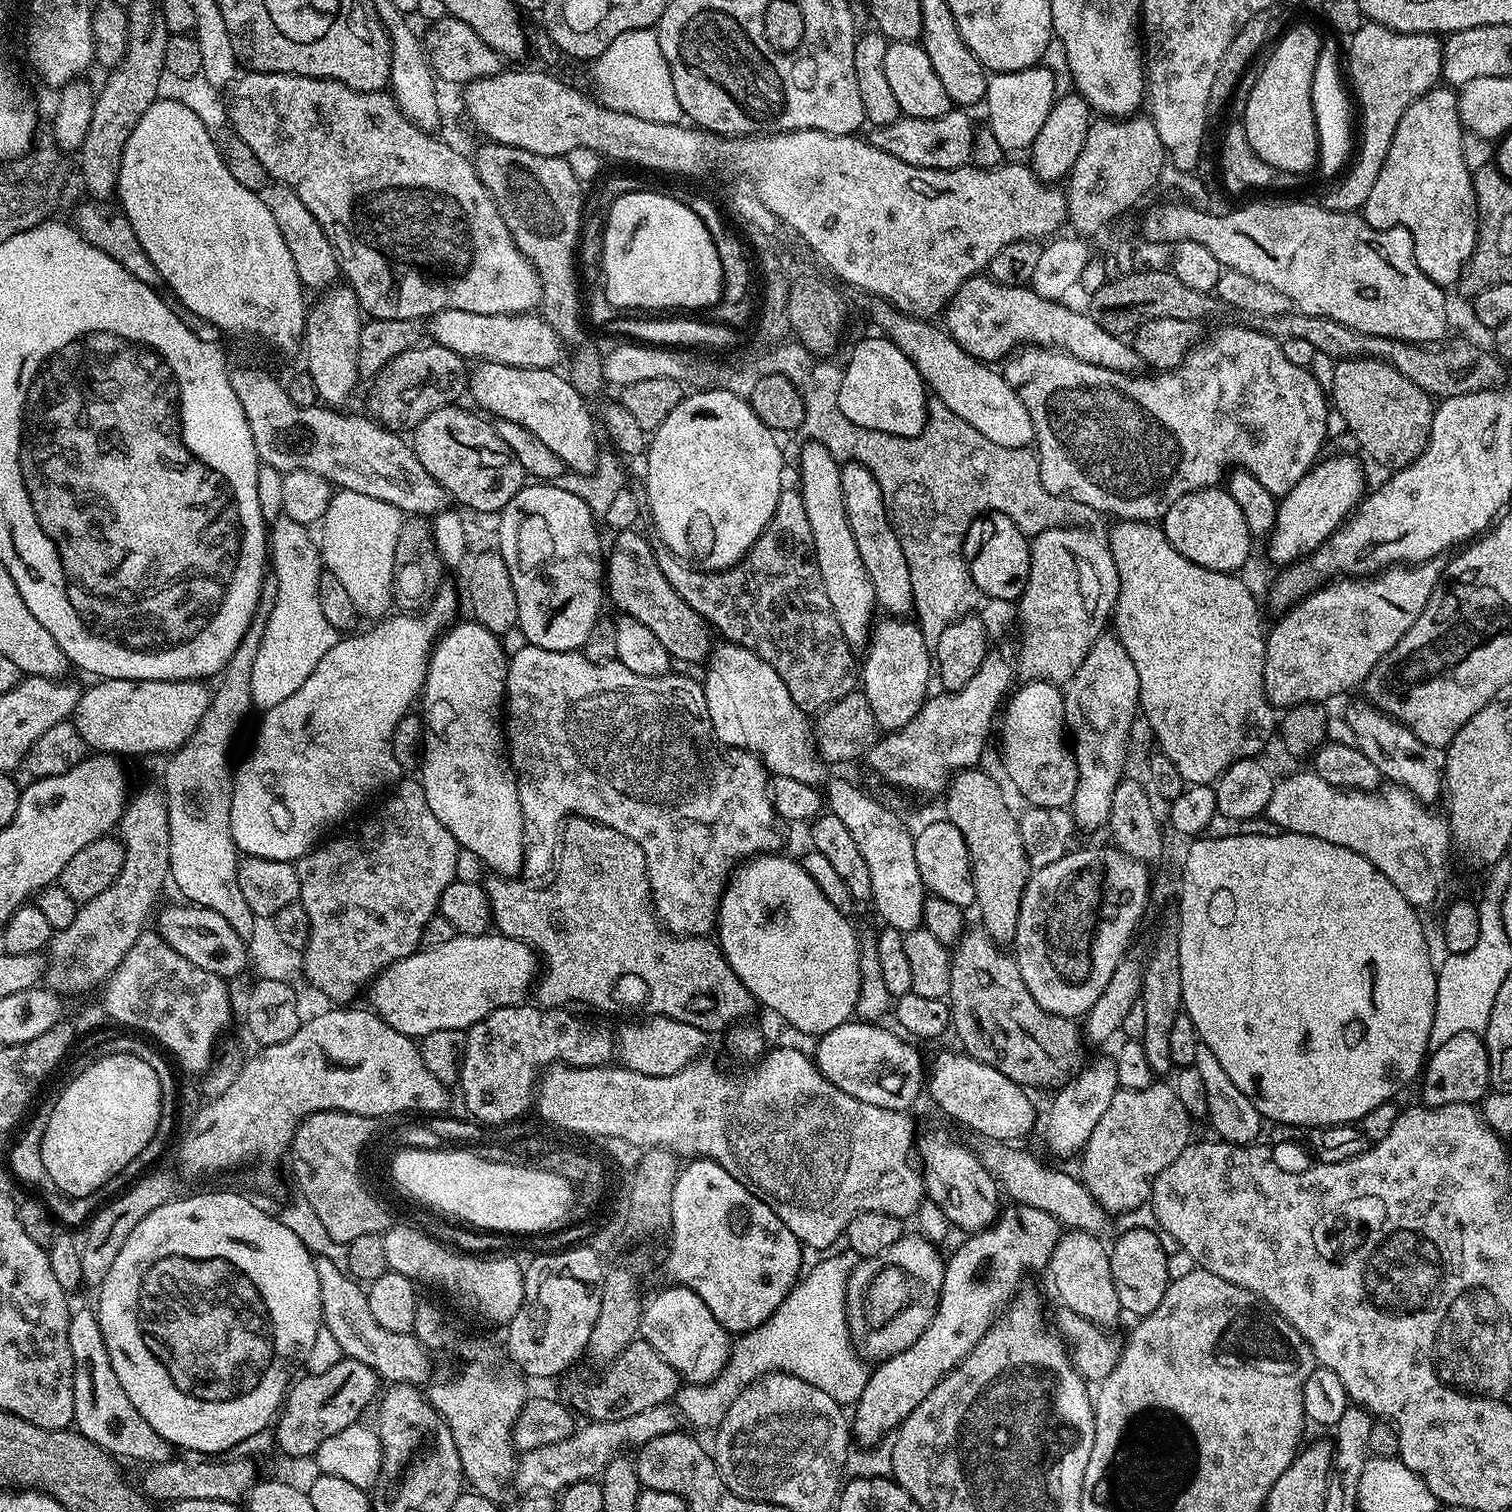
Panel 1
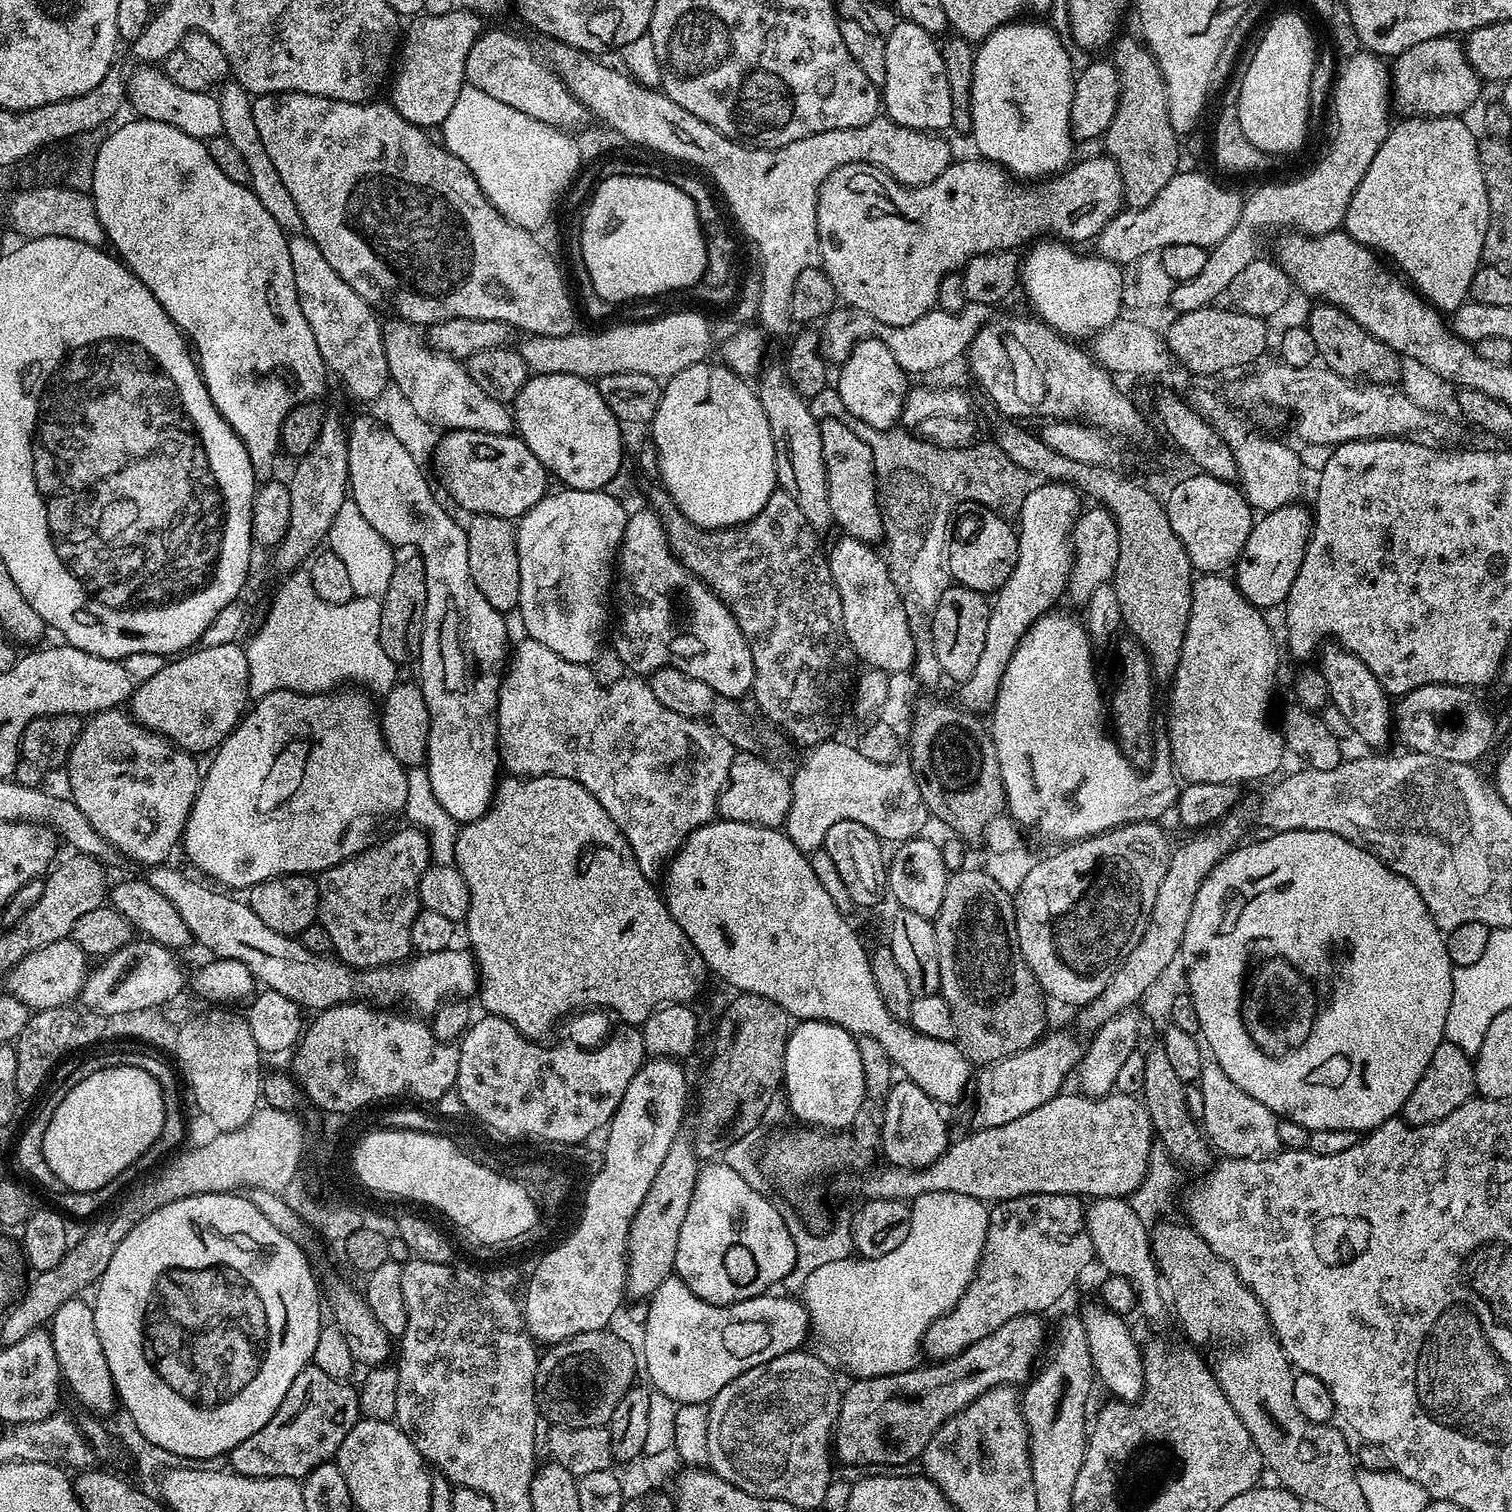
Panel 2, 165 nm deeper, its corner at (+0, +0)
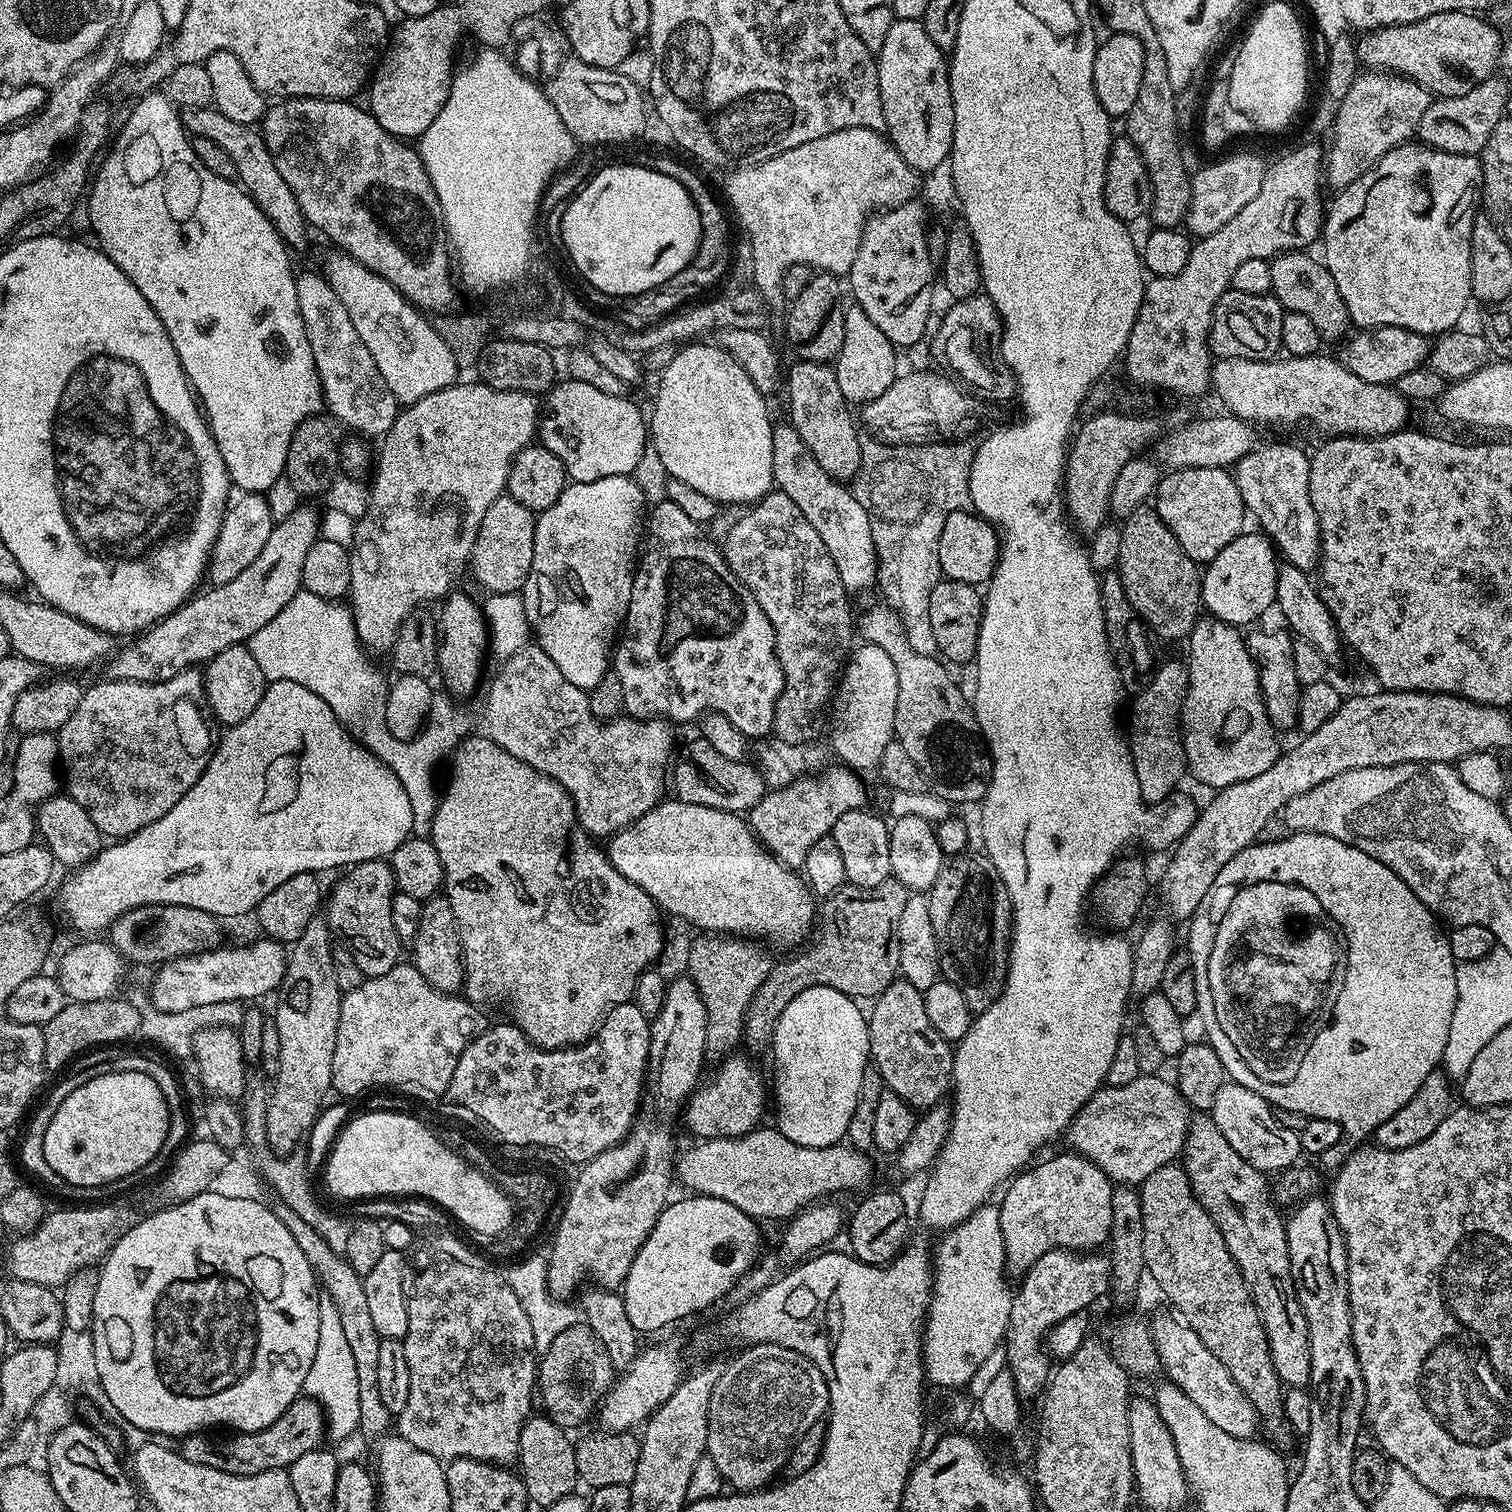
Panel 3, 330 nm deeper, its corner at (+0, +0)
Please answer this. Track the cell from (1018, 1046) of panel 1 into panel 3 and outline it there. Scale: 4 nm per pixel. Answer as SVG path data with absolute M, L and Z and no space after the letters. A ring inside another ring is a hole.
M968 855L972 856L949 859L926 895L940 951L941 977L958 986L973 1013L979 1014L996 1001L1008 974L1012 903L998 870L987 855Z

